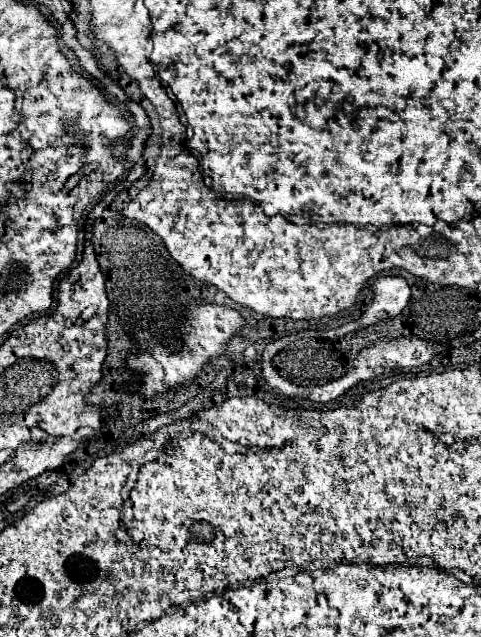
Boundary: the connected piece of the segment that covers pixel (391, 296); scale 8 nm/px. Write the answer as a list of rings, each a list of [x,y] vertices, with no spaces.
[[[401,276],[377,278],[373,284],[373,292],[375,292],[375,298],[371,308],[377,312],[381,310],[387,312],[389,318],[395,318],[397,314],[401,314],[401,310],[409,304],[409,298],[411,298],[409,284]]]

